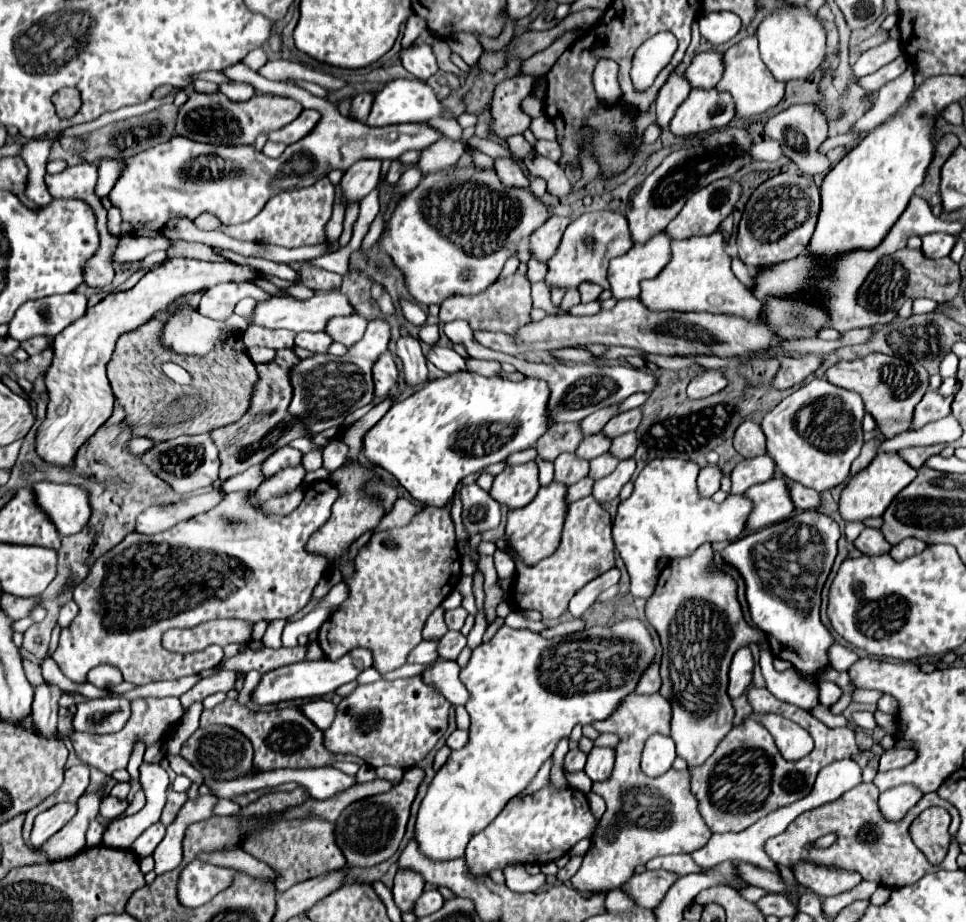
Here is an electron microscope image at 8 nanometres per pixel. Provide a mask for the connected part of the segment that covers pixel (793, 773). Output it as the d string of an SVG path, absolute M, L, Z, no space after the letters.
M749 688L747 700L753 708L753 714L779 714L791 718L799 726L803 726L811 738L815 740L815 748L811 754L797 762L787 762L781 758L771 734L757 720L745 720L721 740L713 756L699 768L691 770L691 792L699 800L699 812L711 832L741 832L755 824L759 818L779 810L779 806L789 806L805 798L815 784L815 774L827 762L853 758L861 750L857 746L855 730L851 728L829 728L821 720L817 720L811 712L777 700L767 688Z

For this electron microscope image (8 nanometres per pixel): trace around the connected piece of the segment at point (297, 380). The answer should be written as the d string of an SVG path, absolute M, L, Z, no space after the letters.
M383 320L369 322L365 336L347 350L345 356L319 354L301 360L289 372L293 386L293 400L289 404L289 412L297 416L309 434L319 434L329 428L339 428L349 414L363 408L373 400L373 380L371 368L373 362L387 352L389 344L389 324Z

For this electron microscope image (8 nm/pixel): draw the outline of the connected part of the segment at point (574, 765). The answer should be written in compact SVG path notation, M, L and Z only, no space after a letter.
M571 748L565 758L569 758L569 762L565 762L565 768L567 768L567 770L583 770L587 754L581 752L579 748Z

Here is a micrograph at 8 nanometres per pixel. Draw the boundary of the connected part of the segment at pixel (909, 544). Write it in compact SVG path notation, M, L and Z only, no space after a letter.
M905 538L903 542L899 542L899 544L893 546L893 550L889 552L889 556L891 556L893 560L901 562L901 560L905 560L905 558L911 558L911 556L923 552L925 548L927 548L925 542L921 542L921 540L917 540L917 538Z

